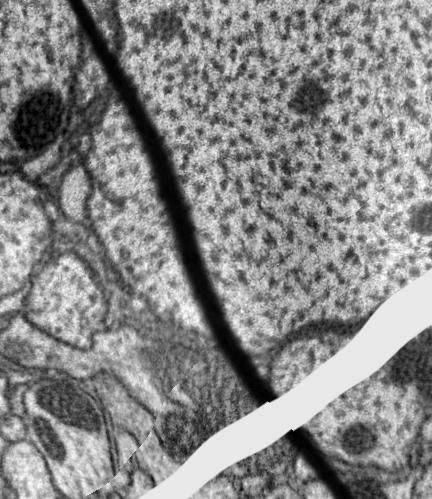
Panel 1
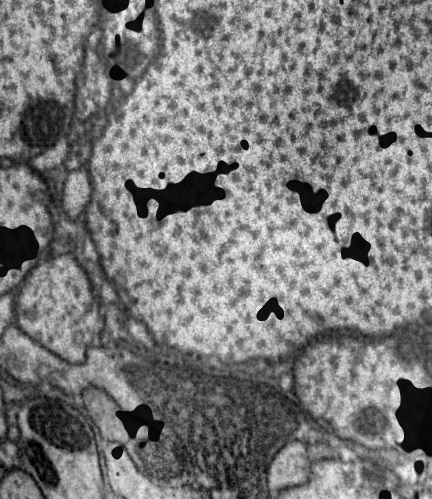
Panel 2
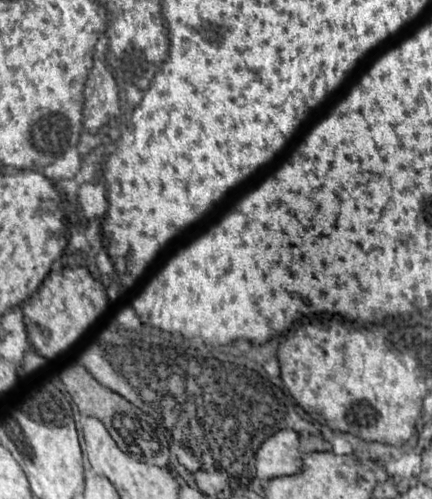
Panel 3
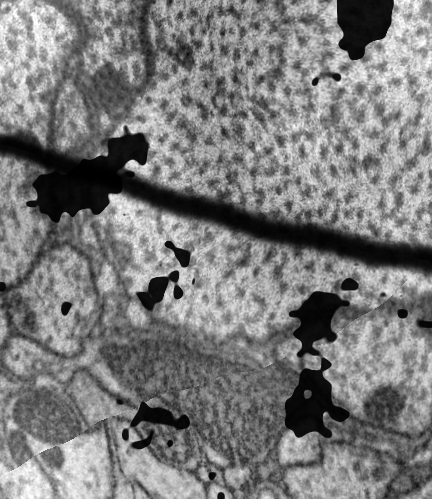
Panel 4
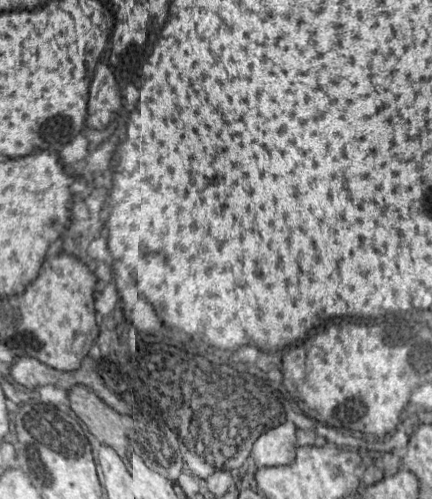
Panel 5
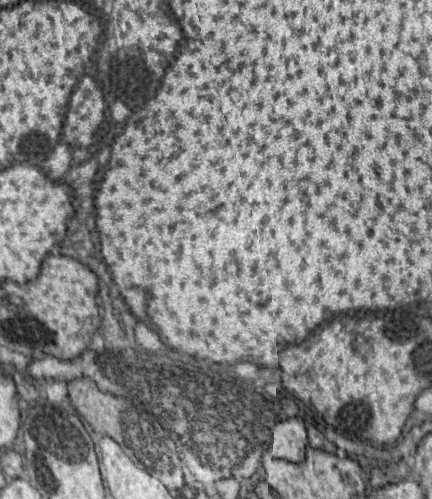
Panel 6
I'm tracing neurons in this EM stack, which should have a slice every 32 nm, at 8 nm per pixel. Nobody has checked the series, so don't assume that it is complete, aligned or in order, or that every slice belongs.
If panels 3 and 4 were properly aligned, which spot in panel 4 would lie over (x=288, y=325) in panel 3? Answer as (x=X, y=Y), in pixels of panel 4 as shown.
(x=290, y=325)

